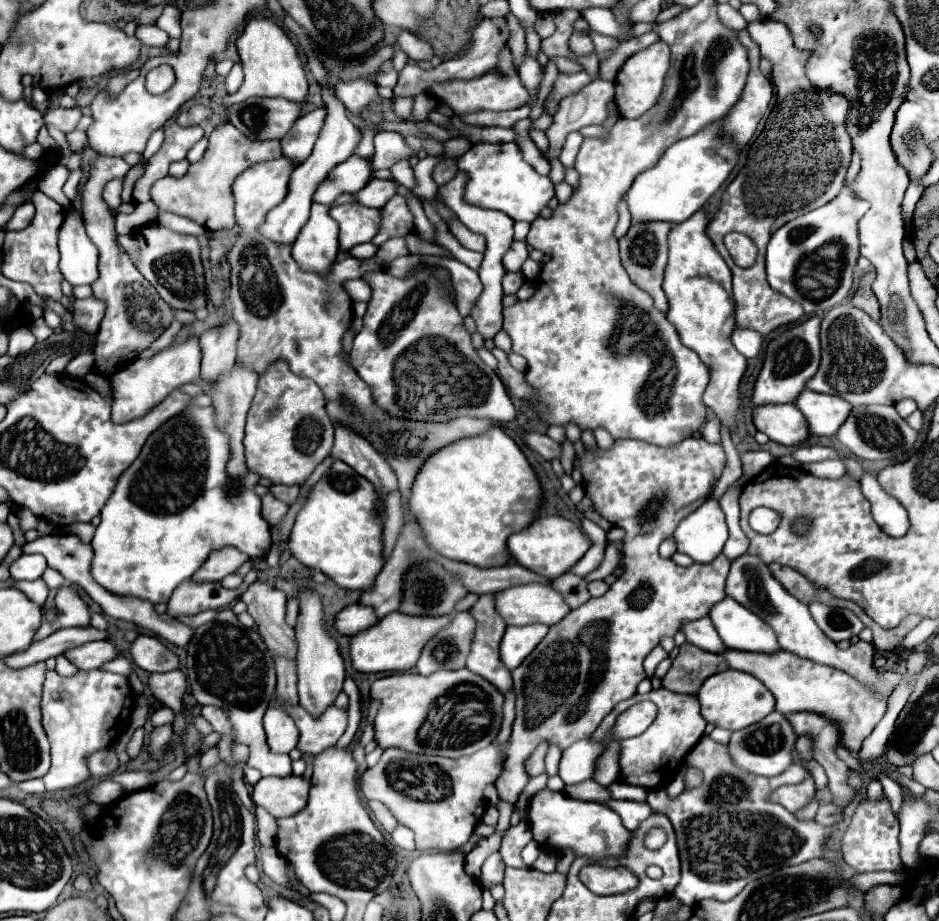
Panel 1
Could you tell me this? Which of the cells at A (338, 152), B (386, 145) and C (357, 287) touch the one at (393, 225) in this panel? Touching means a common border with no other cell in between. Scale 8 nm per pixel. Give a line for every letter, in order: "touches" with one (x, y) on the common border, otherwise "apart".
A: apart
B: apart
C: apart

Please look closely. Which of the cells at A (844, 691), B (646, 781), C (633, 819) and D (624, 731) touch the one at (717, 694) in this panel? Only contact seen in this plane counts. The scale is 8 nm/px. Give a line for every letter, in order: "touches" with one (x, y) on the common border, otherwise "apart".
A: touches (757, 679)
B: touches (700, 709)
C: apart
D: apart

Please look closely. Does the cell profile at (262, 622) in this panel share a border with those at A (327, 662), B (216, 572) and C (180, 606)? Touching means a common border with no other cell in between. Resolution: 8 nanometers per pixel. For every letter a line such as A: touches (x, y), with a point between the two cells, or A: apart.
A: touches (297, 643)
B: apart
C: touches (247, 588)

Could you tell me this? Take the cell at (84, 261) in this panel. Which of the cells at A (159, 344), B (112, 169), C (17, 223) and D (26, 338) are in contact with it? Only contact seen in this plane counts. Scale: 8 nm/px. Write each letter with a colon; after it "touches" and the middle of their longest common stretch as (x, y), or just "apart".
A: apart
B: touches (93, 245)
C: apart
D: apart

